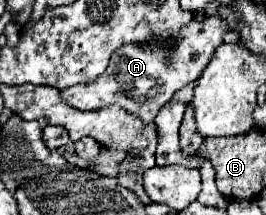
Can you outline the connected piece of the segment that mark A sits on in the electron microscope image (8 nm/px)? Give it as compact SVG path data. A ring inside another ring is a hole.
M207 16L203 22L189 22L183 30L171 30L145 44L123 44L109 60L107 70L91 84L77 84L61 90L65 104L77 110L103 110L119 104L123 110L135 114L143 124L155 120L157 112L171 100L173 92L193 82L207 62L211 62L217 46L223 44L223 36L229 32L227 22L221 16ZM177 36L177 38L165 38Z

